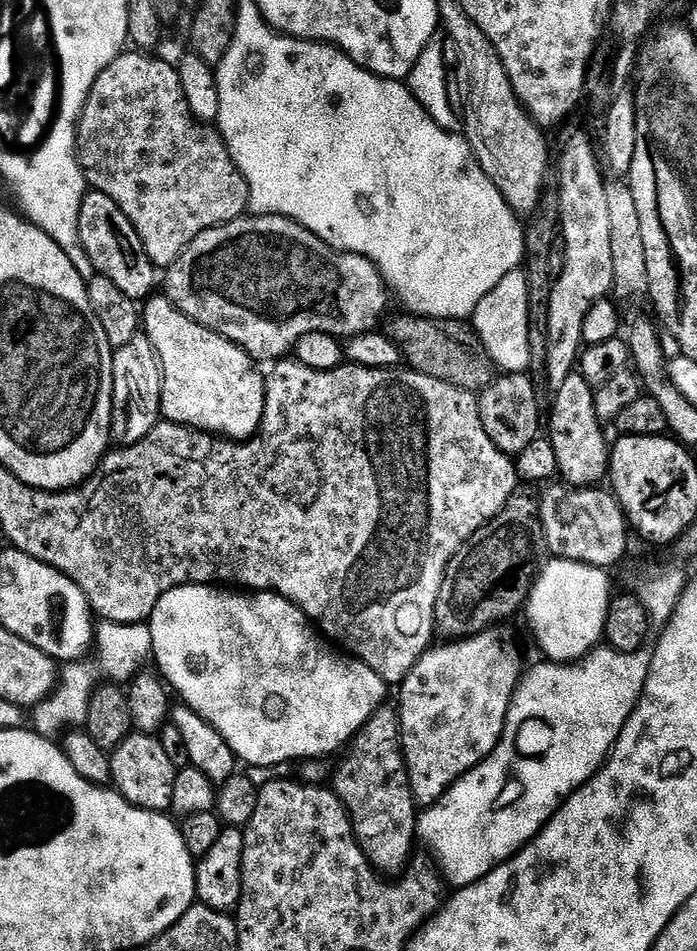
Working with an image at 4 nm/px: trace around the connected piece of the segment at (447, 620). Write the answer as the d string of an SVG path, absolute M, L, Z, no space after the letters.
M509 502L488 524L484 524L454 554L442 582L442 590L436 603L435 627L445 632L448 638L475 636L478 632L491 629L495 620L512 616L525 607L531 594L533 581L542 564L542 529L539 515L520 512L516 502Z

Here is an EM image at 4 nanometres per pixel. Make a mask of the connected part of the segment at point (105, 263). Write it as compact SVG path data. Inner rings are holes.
M98 190L89 191L80 204L78 230L80 247L86 250L93 269L99 275L110 278L110 282L114 282L114 286L118 286L118 290L122 290L122 294L131 300L144 302L153 295L152 287L158 284L157 265L150 262L134 226L126 214L122 214L114 198Z

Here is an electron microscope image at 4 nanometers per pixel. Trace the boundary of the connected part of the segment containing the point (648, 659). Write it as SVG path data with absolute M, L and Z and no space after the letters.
M597 646L583 659L576 663L551 663L543 662L537 668L529 667L525 671L520 684L516 687L516 692L512 695L512 705L506 714L504 723L504 733L500 736L498 746L487 758L478 766L474 766L458 782L454 782L447 794L433 804L430 808L425 808L418 816L418 840L422 845L428 844L432 851L432 856L436 859L435 867L439 875L445 881L450 880L457 889L462 889L468 884L478 882L486 874L490 874L500 864L505 864L511 856L515 856L525 848L531 840L544 829L544 825L551 820L559 805L563 804L572 793L577 792L585 782L599 770L601 756L608 756L611 748L615 744L618 732L625 726L630 718L630 714L636 708L636 703L640 700L640 695L644 693L644 683L648 677L648 668L652 665L652 657L647 651L639 652L615 652L607 646Z

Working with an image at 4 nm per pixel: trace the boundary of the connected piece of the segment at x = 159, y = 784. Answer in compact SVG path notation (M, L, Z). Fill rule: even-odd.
M133 731L110 752L110 779L115 791L135 808L144 808L147 812L169 811L177 771L166 750L162 750L160 739L147 732Z

